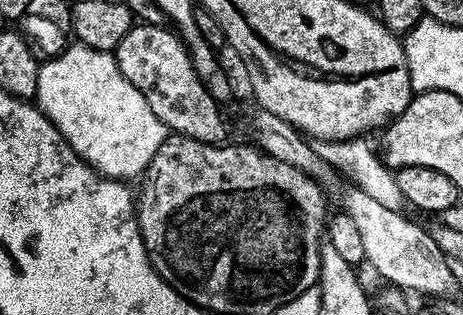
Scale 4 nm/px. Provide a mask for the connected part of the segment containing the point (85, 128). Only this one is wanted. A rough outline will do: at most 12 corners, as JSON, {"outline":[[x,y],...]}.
{"outline":[[69,45],[35,102],[92,170],[132,181],[170,134],[115,54]]}

